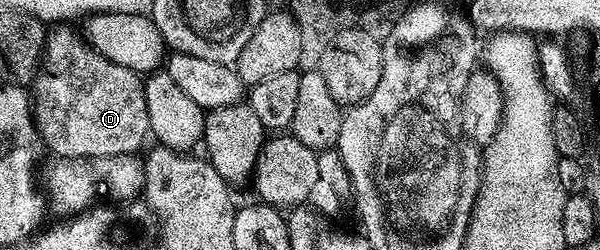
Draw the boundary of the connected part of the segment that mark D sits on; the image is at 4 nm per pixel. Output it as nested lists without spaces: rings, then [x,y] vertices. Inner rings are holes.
[[[57,25],[45,36],[41,64],[31,84],[31,110],[40,142],[62,159],[132,154],[150,134],[142,76],[107,61],[77,31],[73,25]]]

